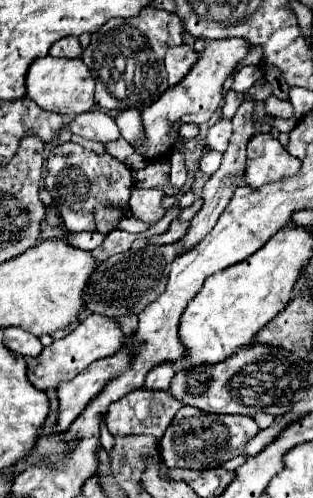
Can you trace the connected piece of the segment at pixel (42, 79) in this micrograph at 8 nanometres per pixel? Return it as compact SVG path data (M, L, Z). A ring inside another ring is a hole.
M39 57L33 61L27 73L27 97L31 97L41 109L63 115L79 115L91 111L95 107L93 101L95 83L87 65L77 59L55 59L55 57Z

